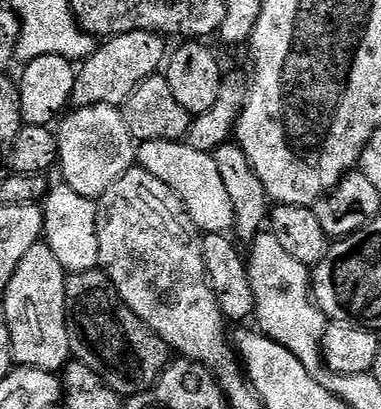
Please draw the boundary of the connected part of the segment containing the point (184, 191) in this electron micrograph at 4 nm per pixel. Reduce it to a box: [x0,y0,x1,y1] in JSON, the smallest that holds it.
[137,141,235,235]

